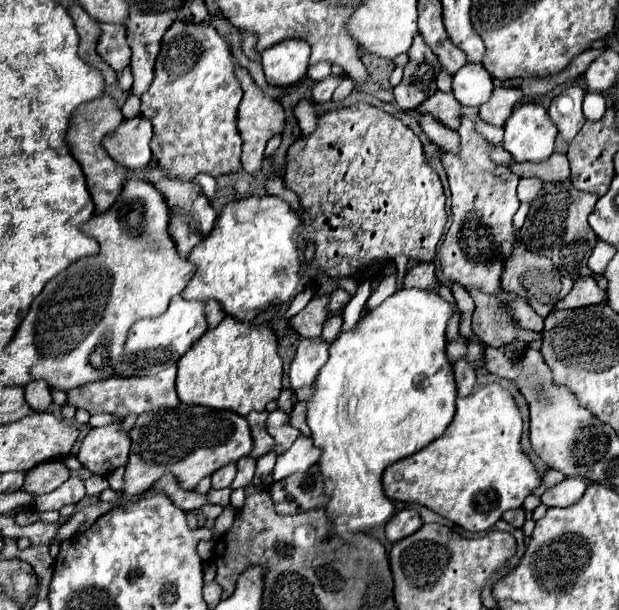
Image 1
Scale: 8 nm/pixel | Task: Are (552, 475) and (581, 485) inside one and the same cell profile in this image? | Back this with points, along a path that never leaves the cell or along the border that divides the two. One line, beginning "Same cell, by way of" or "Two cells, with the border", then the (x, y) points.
Two cells, with the border (540, 497), (544, 496), (545, 492), (548, 492), (553, 486), (563, 482), (566, 477)

